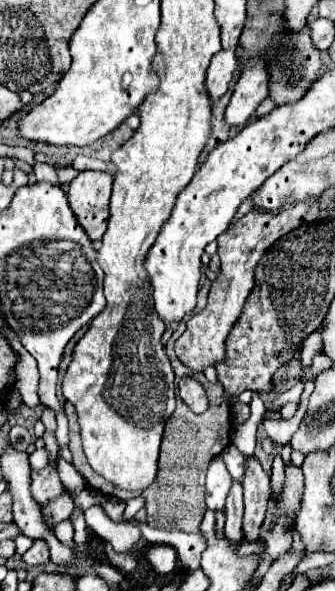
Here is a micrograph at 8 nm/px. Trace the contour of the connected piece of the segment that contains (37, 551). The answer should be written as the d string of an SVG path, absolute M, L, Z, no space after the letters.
M38 538L34 540L34 544L22 554L22 560L30 566L38 566L38 564L46 564L50 560L50 552L48 552L48 542Z

